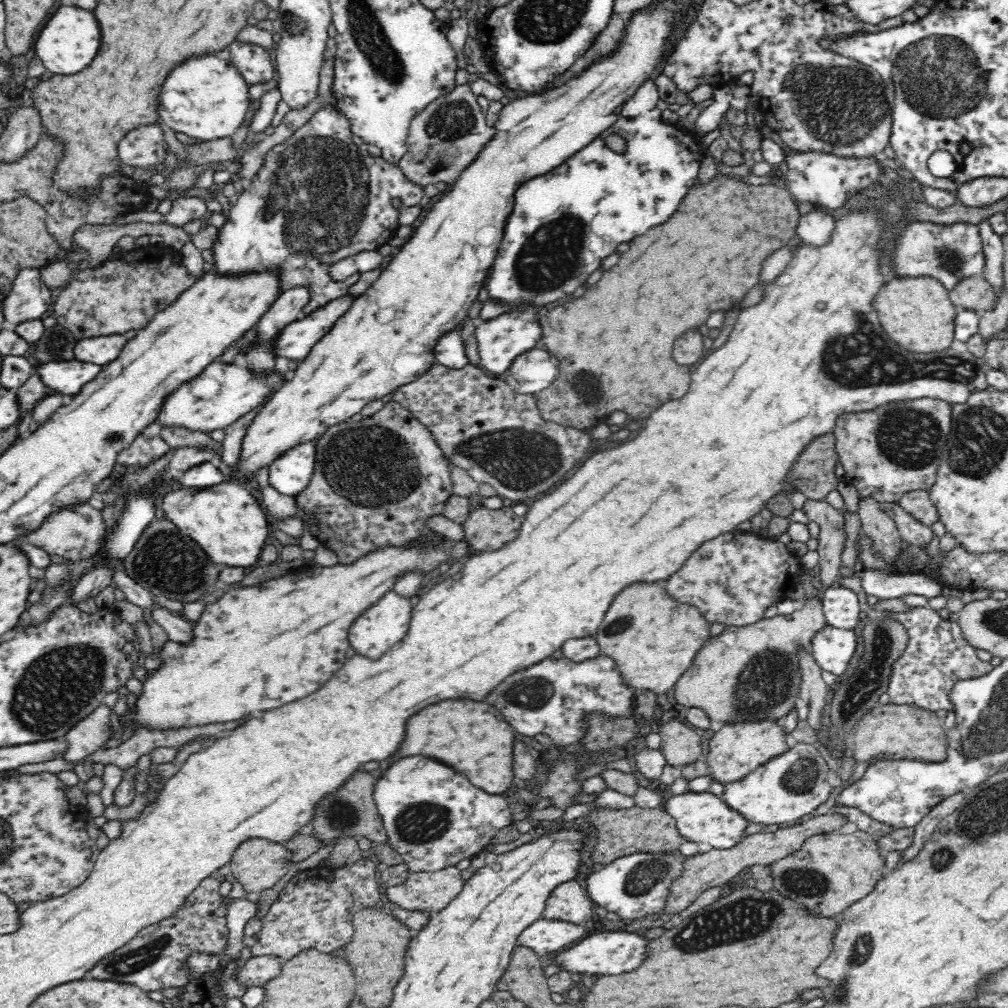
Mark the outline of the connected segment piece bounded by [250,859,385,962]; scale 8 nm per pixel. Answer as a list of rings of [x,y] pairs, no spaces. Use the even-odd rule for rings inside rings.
[[[361,859],[344,868],[317,866],[296,873],[263,917],[258,938],[250,942],[253,957],[272,955],[286,962],[309,949],[332,953],[348,945],[354,913],[362,907],[375,909],[385,904],[384,888],[378,885],[376,876],[380,867],[369,859]]]

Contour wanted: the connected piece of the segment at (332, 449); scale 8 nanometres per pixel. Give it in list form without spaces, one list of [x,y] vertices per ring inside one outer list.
[[[392,399],[385,403],[382,410],[378,410],[376,414],[372,414],[368,418],[362,418],[360,421],[348,420],[331,426],[317,439],[316,448],[315,472],[310,484],[306,486],[306,490],[296,497],[296,503],[304,513],[315,516],[318,541],[326,548],[333,550],[337,554],[340,563],[352,564],[355,560],[373,550],[378,550],[385,546],[401,547],[404,545],[405,547],[410,543],[423,541],[424,537],[432,537],[432,539],[436,539],[436,543],[441,543],[446,539],[446,537],[429,530],[426,523],[428,518],[444,514],[446,501],[448,501],[450,496],[453,496],[453,483],[450,478],[452,466],[438,446],[438,443],[434,440],[433,434],[428,430],[428,427],[424,426],[417,418],[414,418],[414,415],[406,407],[400,405],[399,402]]]

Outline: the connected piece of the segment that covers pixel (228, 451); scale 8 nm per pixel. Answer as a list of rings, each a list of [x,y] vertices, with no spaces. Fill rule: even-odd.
[[[260,406],[252,409],[249,413],[244,414],[232,422],[230,426],[226,426],[225,437],[222,441],[223,454],[221,455],[221,466],[234,467],[240,461],[242,451],[242,438],[246,434],[246,428],[252,424],[254,416],[260,412]]]

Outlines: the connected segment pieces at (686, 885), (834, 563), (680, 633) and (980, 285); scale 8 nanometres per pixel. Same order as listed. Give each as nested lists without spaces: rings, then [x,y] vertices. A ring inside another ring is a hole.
[[[831,811],[824,815],[807,817],[802,821],[797,821],[797,823],[791,827],[786,826],[775,832],[758,832],[746,835],[737,845],[729,849],[711,849],[706,853],[686,857],[682,876],[678,876],[678,878],[672,882],[672,886],[670,886],[670,896],[668,896],[662,912],[670,912],[670,914],[679,913],[685,908],[688,908],[704,890],[714,888],[714,886],[722,887],[723,884],[730,882],[735,876],[744,875],[750,866],[756,866],[756,864],[768,866],[772,864],[772,862],[778,862],[778,860],[786,858],[788,854],[800,850],[803,842],[807,838],[816,834],[831,833],[834,832],[834,830],[840,830],[846,823],[846,815],[842,814],[842,812]]]
[[[808,499],[804,503],[803,511],[810,521],[814,521],[816,524],[820,525],[817,551],[819,554],[820,583],[822,583],[822,587],[819,591],[823,593],[826,589],[835,586],[836,580],[841,573],[843,573],[841,554],[845,546],[848,545],[846,544],[847,532],[845,531],[845,521],[842,512],[826,501],[812,501]]]
[[[634,582],[634,586],[628,586],[626,590],[622,590],[622,594],[618,594],[618,598],[612,602],[612,606],[606,612],[604,618],[606,628],[598,628],[594,635],[598,645],[600,645],[601,654],[612,657],[624,677],[624,681],[634,688],[638,693],[641,690],[652,690],[658,694],[666,694],[674,684],[678,682],[678,678],[685,673],[686,668],[692,664],[692,658],[702,648],[702,642],[706,642],[710,638],[710,623],[702,617],[702,613],[698,612],[698,608],[694,605],[686,605],[678,603],[671,595],[667,593],[663,582]],[[620,620],[628,620],[626,630],[618,630],[618,628],[610,628],[608,624],[618,624]]]
[[[981,275],[963,278],[949,291],[949,297],[958,310],[988,311],[996,304],[991,284]]]

